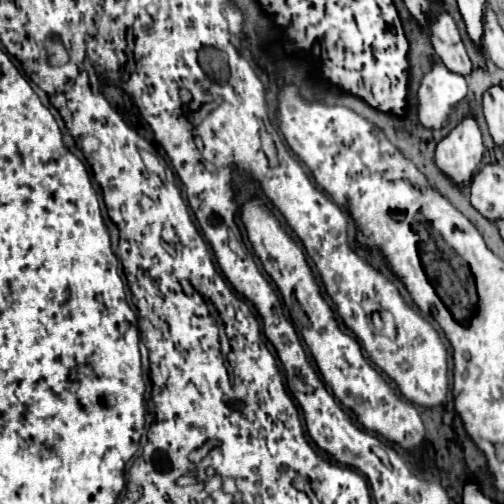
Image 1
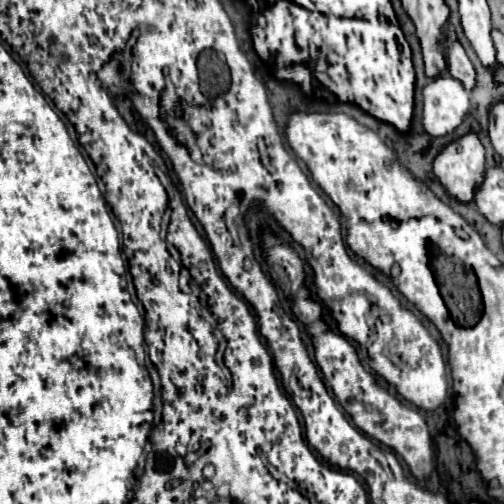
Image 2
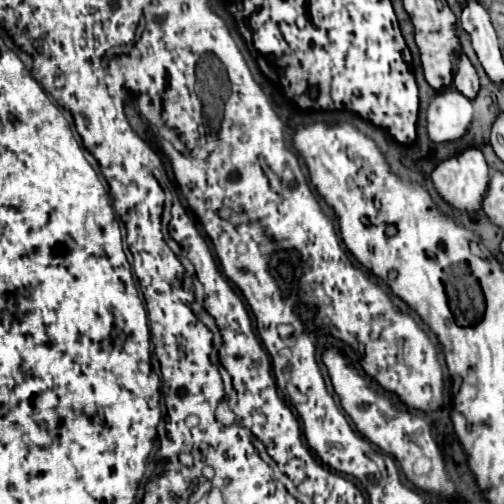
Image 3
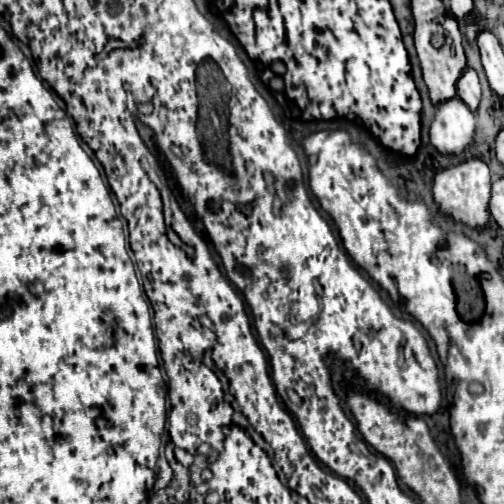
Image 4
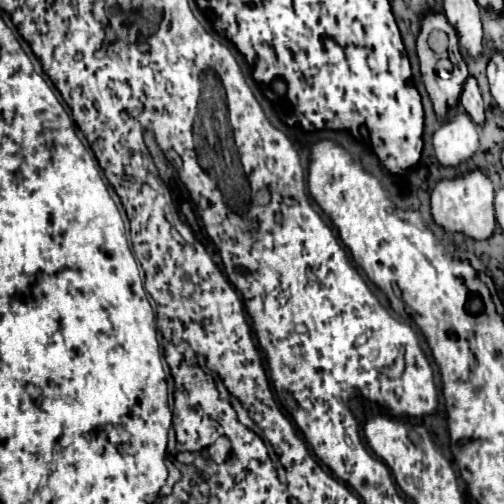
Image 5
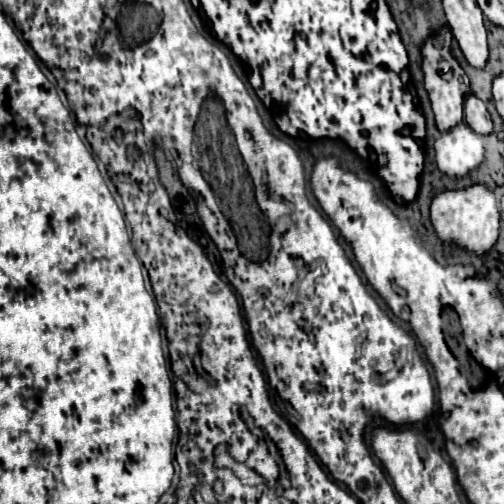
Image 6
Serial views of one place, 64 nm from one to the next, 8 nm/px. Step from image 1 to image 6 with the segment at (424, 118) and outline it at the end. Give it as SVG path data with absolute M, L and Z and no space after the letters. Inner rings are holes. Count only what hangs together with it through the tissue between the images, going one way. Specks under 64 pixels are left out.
M464 122L440 134L436 140L438 170L450 178L468 176L472 170L482 166L484 158L482 138L476 136L476 132L472 132Z

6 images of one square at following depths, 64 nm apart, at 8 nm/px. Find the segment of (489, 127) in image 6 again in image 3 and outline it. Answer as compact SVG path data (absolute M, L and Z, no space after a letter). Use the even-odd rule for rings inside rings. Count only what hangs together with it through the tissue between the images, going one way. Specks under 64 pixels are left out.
M466 54L458 56L456 62L456 72L454 72L454 88L464 94L468 100L474 100L478 96L478 74L474 70L474 66L470 64L470 60L466 58Z

